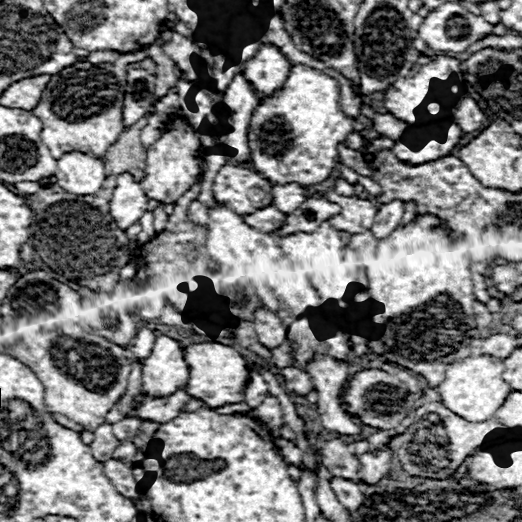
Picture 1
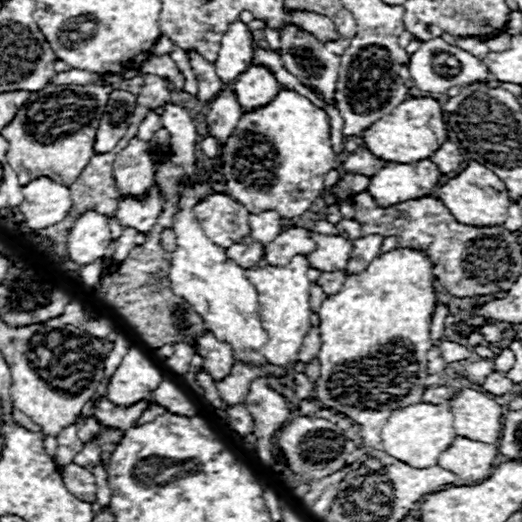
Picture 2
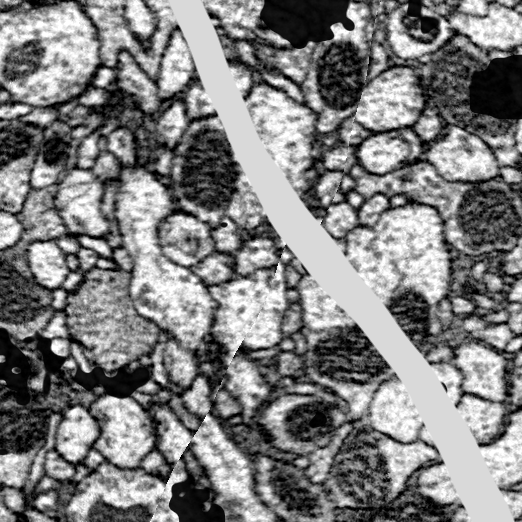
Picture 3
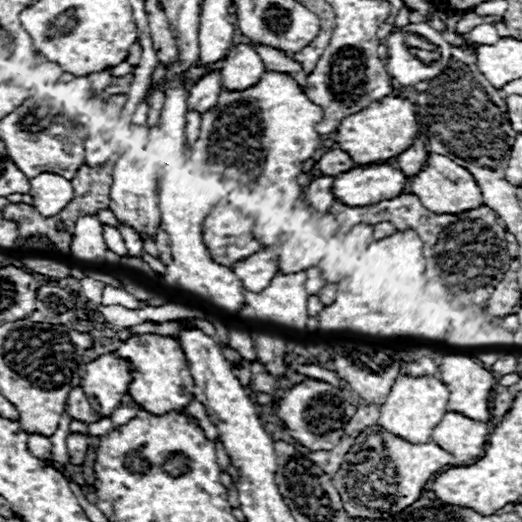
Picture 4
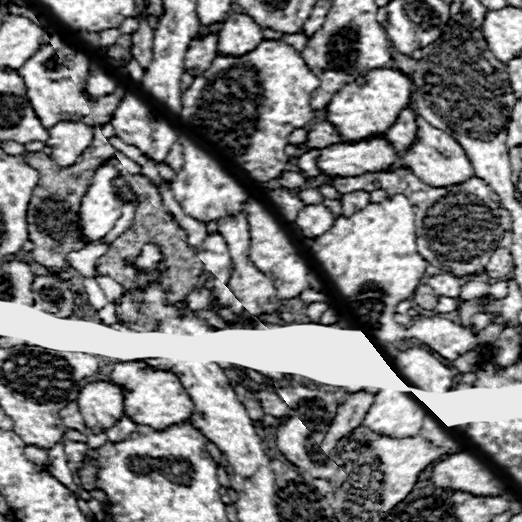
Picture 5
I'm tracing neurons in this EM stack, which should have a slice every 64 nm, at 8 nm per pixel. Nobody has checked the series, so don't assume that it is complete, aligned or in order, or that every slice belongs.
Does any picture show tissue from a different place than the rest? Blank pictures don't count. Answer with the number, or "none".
none

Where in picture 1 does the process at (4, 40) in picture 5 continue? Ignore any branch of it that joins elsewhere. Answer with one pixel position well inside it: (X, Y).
(26, 94)

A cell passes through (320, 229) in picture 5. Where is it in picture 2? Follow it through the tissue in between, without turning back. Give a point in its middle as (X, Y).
(332, 253)

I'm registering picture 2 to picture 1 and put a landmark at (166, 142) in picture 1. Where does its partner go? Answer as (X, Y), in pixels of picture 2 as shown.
(141, 167)

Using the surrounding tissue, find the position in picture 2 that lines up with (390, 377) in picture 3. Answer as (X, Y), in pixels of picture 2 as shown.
(406, 405)

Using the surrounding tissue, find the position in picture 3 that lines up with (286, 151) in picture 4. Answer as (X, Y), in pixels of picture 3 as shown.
(287, 151)

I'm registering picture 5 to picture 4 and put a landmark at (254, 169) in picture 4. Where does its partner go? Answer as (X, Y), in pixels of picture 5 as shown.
(243, 137)

